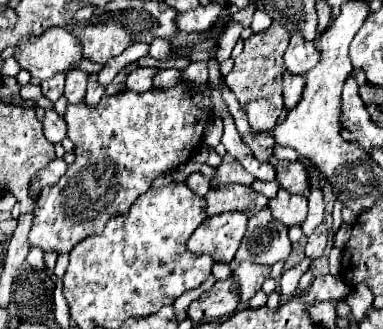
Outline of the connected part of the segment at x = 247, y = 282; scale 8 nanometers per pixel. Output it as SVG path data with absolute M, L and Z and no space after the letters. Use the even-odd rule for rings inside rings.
M240 263L232 269L232 279L234 279L234 287L238 291L238 309L248 307L248 301L260 291L260 285L272 277L280 277L282 275L282 263L276 263L272 267L266 265L258 265L258 263Z

